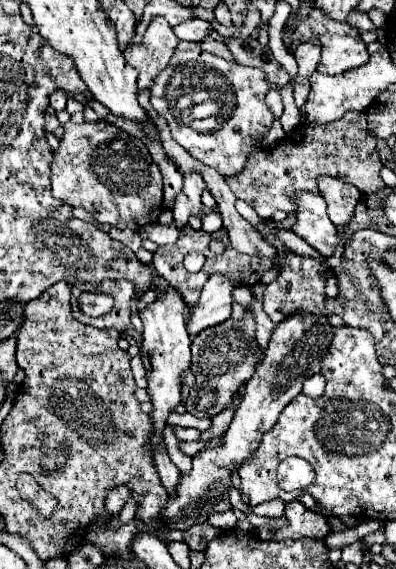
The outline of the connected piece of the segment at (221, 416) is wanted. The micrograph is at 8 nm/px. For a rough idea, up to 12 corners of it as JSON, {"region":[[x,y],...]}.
{"region":[[234,397],[234,407],[224,409],[212,421],[212,429],[200,435],[200,441],[222,435],[232,421],[240,397]]}

